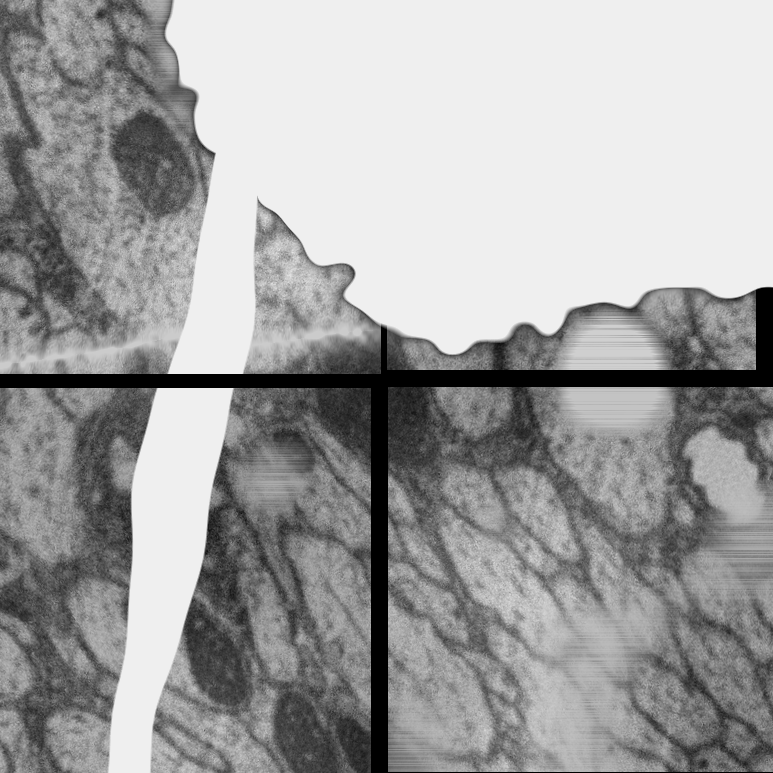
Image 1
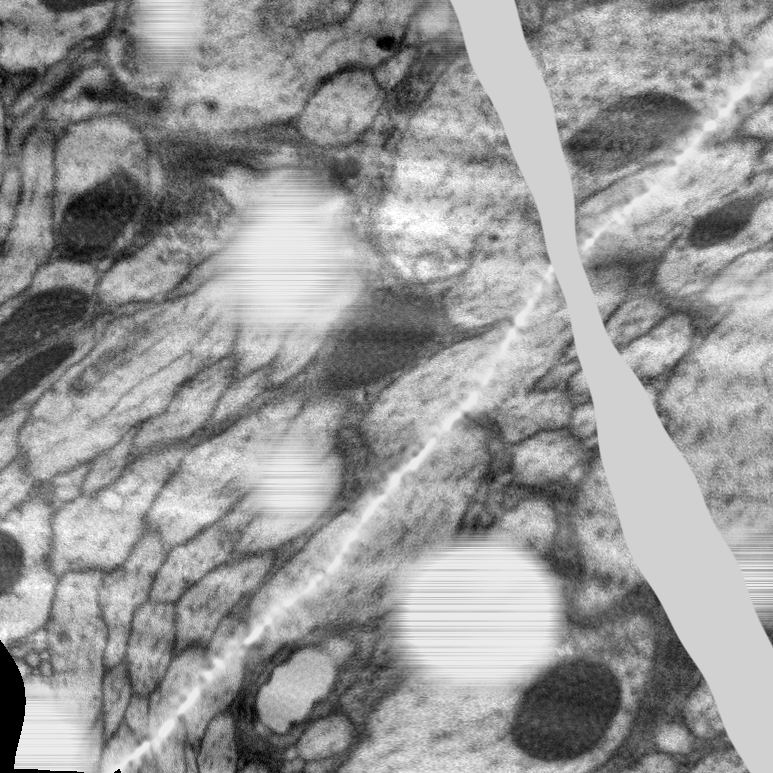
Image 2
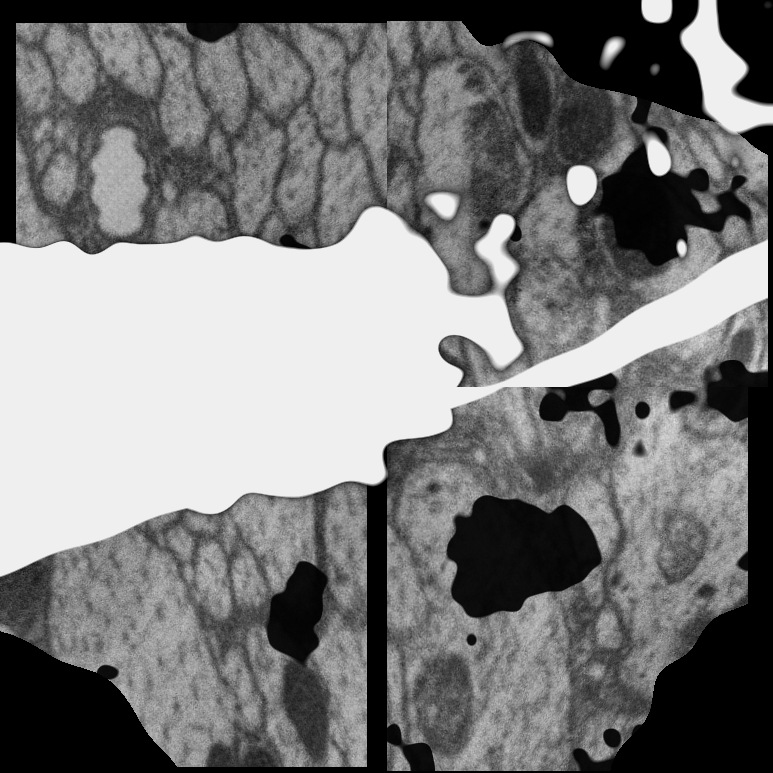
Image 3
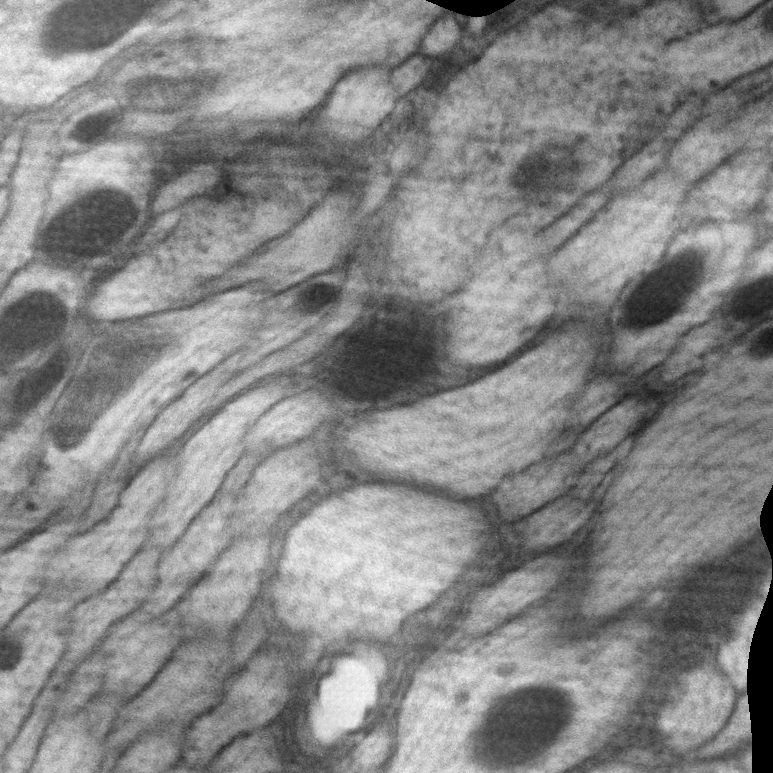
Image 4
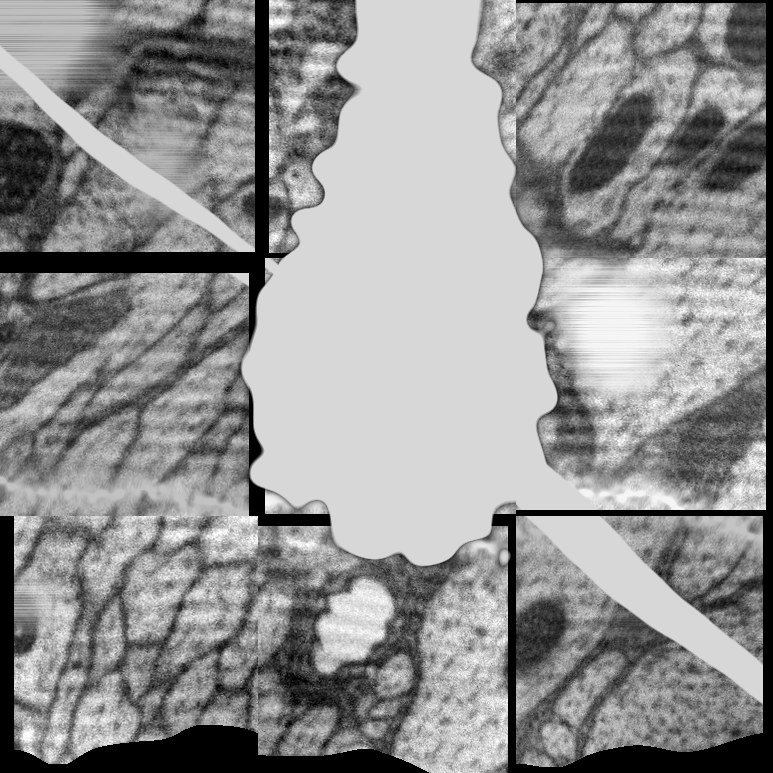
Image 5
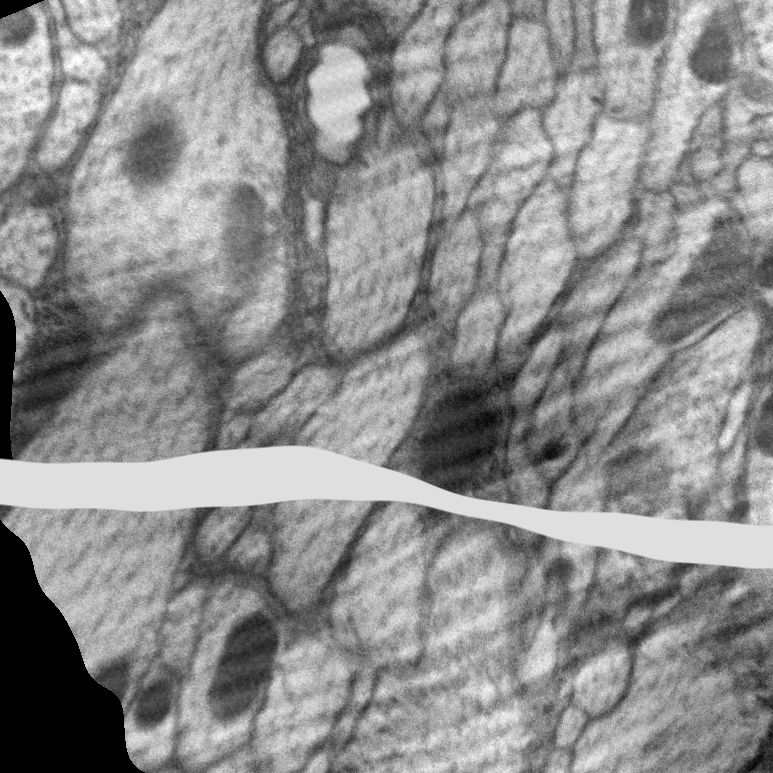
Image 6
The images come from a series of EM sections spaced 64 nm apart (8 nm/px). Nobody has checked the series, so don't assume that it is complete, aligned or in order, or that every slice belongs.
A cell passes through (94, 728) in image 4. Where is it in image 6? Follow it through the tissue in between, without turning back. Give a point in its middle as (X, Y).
(526, 0)

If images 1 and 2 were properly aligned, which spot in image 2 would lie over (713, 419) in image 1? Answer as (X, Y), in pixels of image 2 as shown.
(340, 674)

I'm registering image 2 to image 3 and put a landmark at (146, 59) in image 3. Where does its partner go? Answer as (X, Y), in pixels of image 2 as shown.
(216, 732)

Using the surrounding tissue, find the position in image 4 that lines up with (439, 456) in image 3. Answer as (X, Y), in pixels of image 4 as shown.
(377, 285)

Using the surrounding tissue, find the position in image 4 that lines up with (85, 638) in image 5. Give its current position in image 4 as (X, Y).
(70, 666)

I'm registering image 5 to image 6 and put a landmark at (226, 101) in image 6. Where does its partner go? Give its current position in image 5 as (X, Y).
(462, 658)

